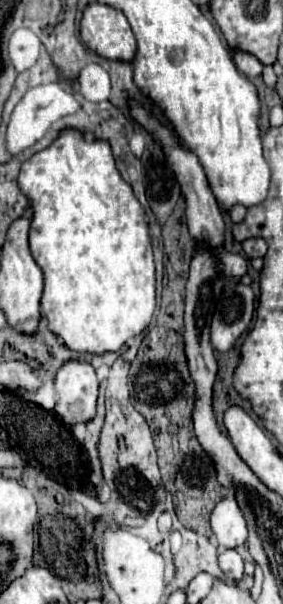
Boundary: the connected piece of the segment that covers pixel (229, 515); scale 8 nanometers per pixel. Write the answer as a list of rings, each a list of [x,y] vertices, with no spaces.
[[[228,496],[216,504],[216,508],[212,510],[210,522],[220,548],[236,548],[246,542],[246,536],[248,536],[246,520],[234,496]]]

